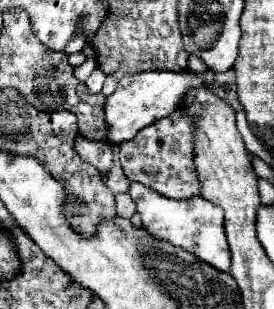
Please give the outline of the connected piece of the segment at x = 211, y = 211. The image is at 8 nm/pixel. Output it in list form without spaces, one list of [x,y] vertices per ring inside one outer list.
[[[131,183],[129,195],[137,199],[135,203],[137,203],[137,211],[141,213],[141,221],[153,237],[171,241],[173,245],[187,249],[195,257],[217,267],[219,271],[229,271],[231,255],[229,255],[229,245],[225,239],[225,229],[223,229],[223,211],[219,207],[215,207],[213,203],[201,197],[193,197],[185,201],[165,199],[163,195],[157,195],[157,191],[141,183]]]

